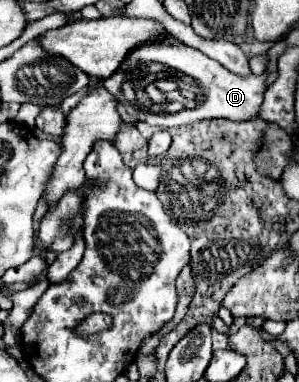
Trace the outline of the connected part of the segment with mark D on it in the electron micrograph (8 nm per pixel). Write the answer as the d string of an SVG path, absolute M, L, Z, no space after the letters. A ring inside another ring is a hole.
M164 35L164 37L160 37L160 39L146 41L146 43L134 47L134 49L128 53L128 57L122 61L120 69L118 69L112 77L102 79L102 81L96 81L96 83L92 81L88 87L85 87L74 95L64 97L57 105L42 106L34 105L34 103L22 103L22 107L20 107L18 115L16 115L16 121L32 129L32 127L34 127L34 117L36 117L45 107L59 109L67 116L70 113L69 111L76 107L85 95L90 91L94 91L94 89L100 89L100 87L106 89L108 93L112 93L118 101L122 101L122 103L126 105L126 109L128 109L130 115L134 115L138 121L146 121L146 123L150 123L150 125L176 127L176 125L186 125L186 123L200 121L200 119L220 119L220 117L232 119L232 121L238 121L238 119L244 121L244 119L250 119L250 117L256 117L256 115L258 115L258 107L260 107L262 97L264 97L264 91L266 91L266 87L268 87L268 83L266 83L268 77L270 77L270 73L250 75L250 77L234 77L234 73L230 73L228 69L224 69L222 65L218 65L218 61L206 57L206 55L200 53L198 49L192 49L192 47L188 47L188 45L180 43L180 41L176 41L172 35L170 35L170 37ZM152 61L162 63L162 65L166 65L166 67L170 67L170 69L174 69L174 71L180 71L180 73L190 75L190 77L204 89L204 103L198 105L198 107L194 107L194 109L188 109L188 111L182 109L182 111L176 113L176 115L170 115L170 113L144 113L142 109L136 109L134 105L130 105L130 103L124 99L124 95L122 95L122 83L124 83L124 79L126 79L126 73L128 73L128 71L134 71L134 69L140 69L142 65L152 63Z

